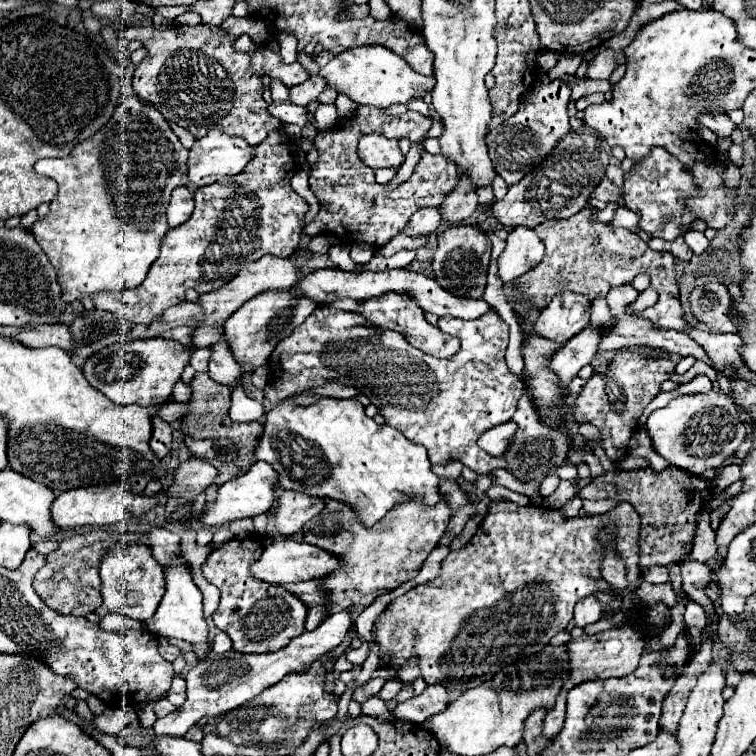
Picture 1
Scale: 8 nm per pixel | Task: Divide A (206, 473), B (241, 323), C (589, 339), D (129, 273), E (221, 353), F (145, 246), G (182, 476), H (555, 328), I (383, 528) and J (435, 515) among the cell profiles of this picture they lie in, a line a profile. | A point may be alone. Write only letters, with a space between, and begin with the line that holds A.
A G
B
C
D F
E
H
I J

